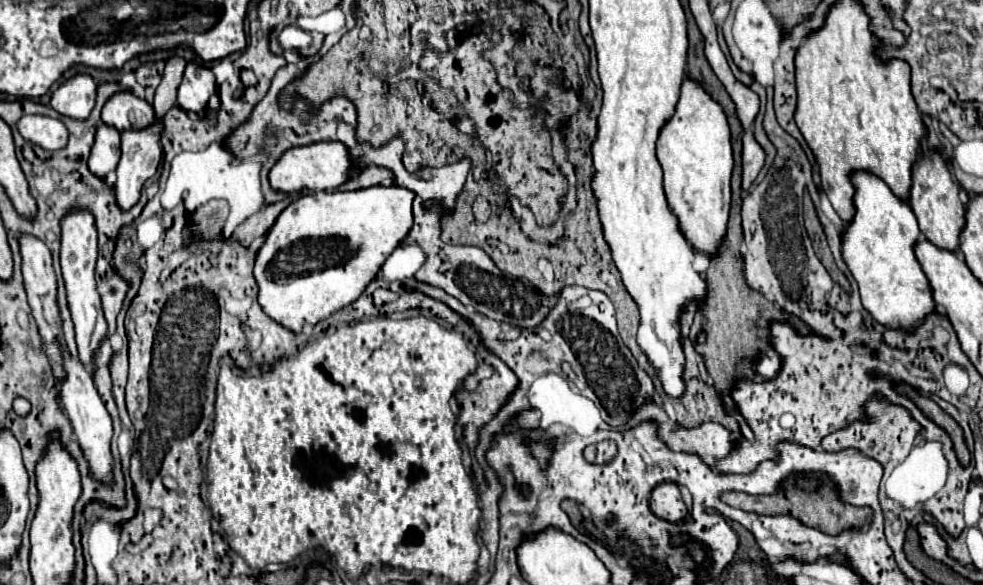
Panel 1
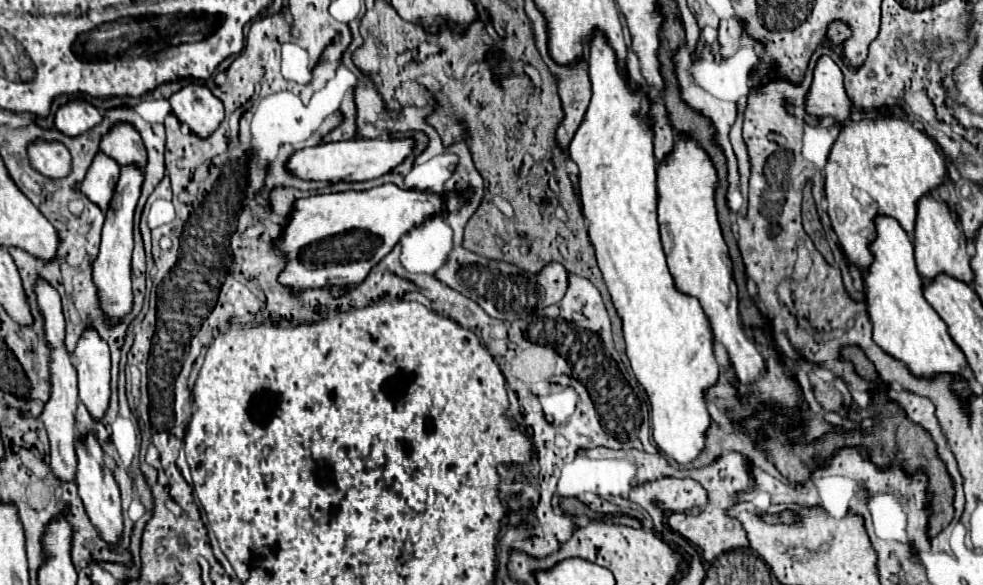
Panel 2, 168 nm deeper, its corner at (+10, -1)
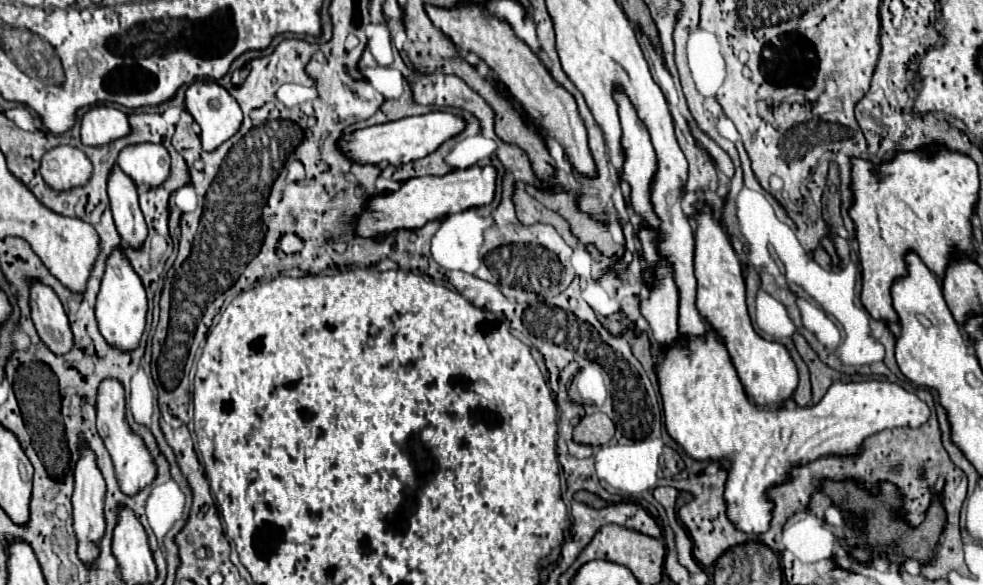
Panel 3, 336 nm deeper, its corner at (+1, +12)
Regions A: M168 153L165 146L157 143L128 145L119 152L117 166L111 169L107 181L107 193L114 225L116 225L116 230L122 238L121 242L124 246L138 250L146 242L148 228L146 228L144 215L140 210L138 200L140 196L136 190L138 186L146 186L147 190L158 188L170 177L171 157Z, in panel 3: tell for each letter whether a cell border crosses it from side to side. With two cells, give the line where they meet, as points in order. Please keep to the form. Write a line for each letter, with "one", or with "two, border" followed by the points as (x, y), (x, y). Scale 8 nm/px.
A: two, border (117, 166), (128, 176), (137, 186)

